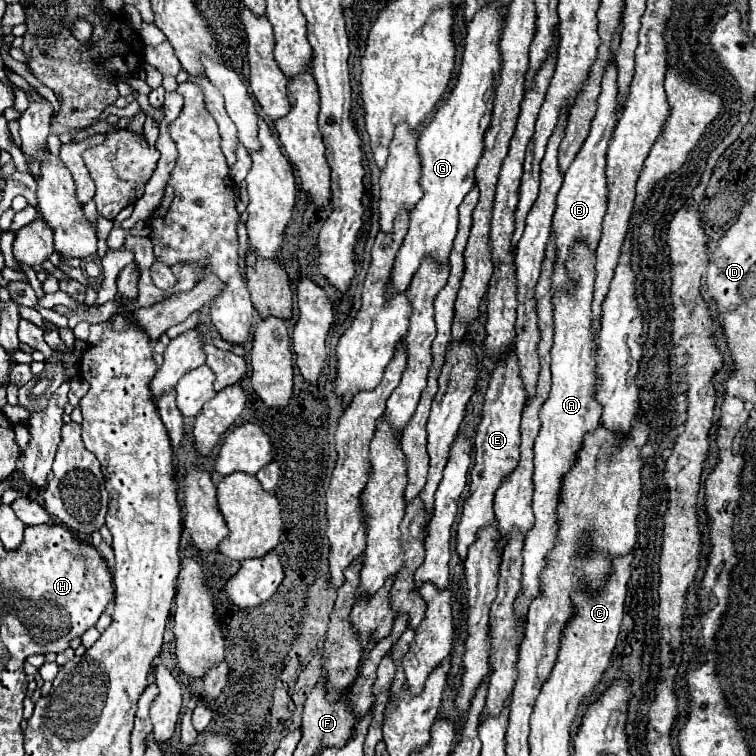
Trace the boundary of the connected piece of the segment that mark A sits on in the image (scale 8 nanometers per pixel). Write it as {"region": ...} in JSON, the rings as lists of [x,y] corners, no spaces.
{"region":[[[582,243],[574,247],[574,255],[570,255],[570,271],[574,271],[574,279],[578,279],[578,287],[574,287],[574,295],[558,295],[554,297],[554,345],[550,351],[552,357],[552,391],[546,403],[540,409],[540,433],[534,443],[534,527],[530,529],[530,535],[526,535],[526,545],[522,551],[524,557],[524,569],[522,569],[522,593],[518,595],[514,607],[516,607],[516,619],[518,627],[522,627],[522,619],[526,617],[530,601],[540,593],[540,571],[546,565],[546,555],[556,543],[556,531],[558,531],[558,517],[556,517],[556,505],[560,497],[560,481],[564,473],[574,465],[576,453],[582,447],[584,435],[594,431],[600,423],[602,405],[594,403],[592,389],[594,389],[594,367],[596,367],[596,349],[598,349],[598,333],[592,331],[592,299],[594,299],[594,271],[596,257],[592,251],[586,251]]]}

